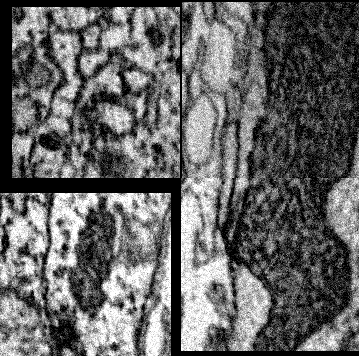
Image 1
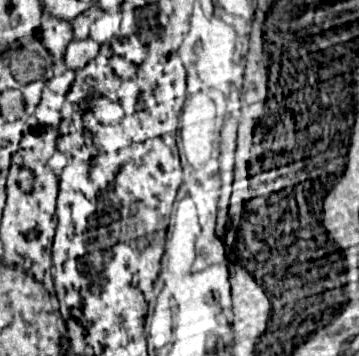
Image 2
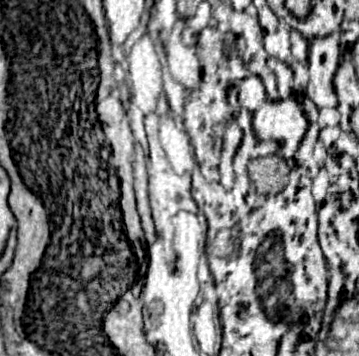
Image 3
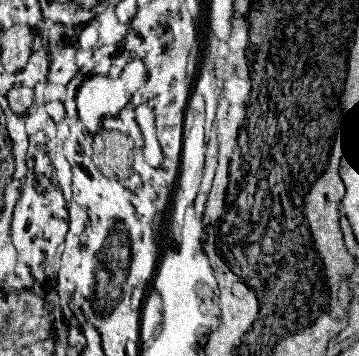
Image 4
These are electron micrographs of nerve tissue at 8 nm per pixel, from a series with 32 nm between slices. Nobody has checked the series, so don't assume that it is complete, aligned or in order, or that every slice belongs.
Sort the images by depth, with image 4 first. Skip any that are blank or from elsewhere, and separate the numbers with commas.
4, 3, 1, 2

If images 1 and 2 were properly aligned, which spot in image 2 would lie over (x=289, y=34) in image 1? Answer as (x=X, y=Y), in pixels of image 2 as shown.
(x=287, y=32)

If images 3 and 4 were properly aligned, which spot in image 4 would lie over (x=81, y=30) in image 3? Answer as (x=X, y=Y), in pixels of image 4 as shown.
(x=268, y=6)

